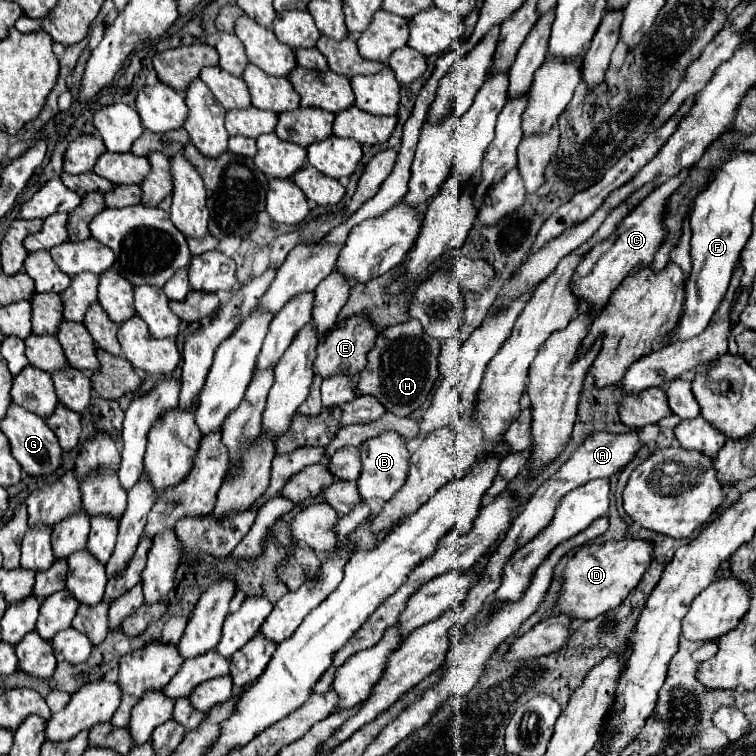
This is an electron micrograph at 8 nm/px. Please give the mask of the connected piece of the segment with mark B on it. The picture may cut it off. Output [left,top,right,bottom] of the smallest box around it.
[356,432,410,500]

